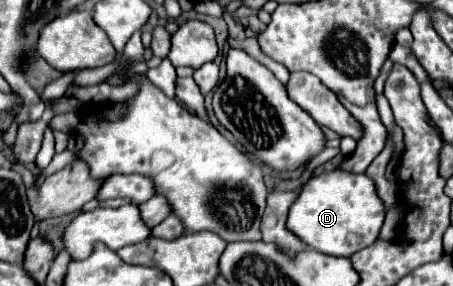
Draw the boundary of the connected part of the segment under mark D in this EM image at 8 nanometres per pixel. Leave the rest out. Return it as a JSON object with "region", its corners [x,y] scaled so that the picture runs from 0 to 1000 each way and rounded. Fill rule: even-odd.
{"region":[[[731,594],[691,615],[638,727],[634,797],[678,860],[726,895],[775,895],[823,853],[850,769],[850,727],[828,643],[806,608]]]}

